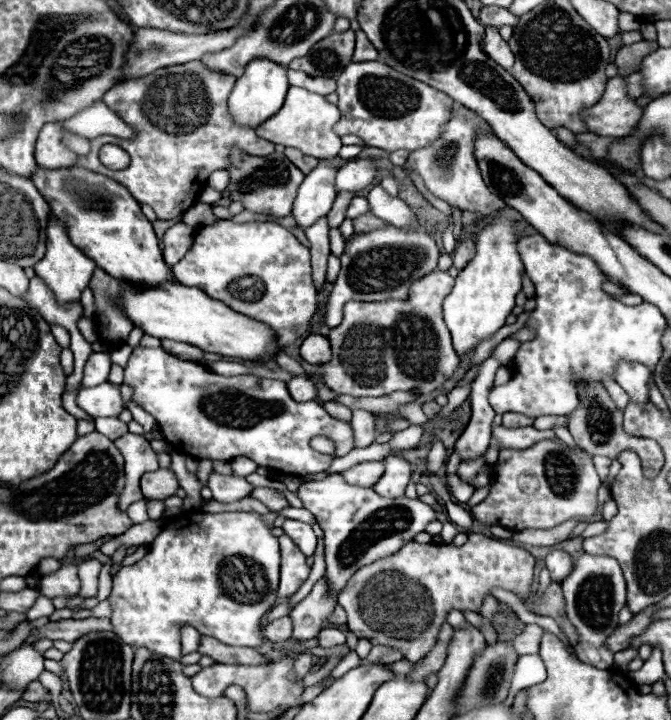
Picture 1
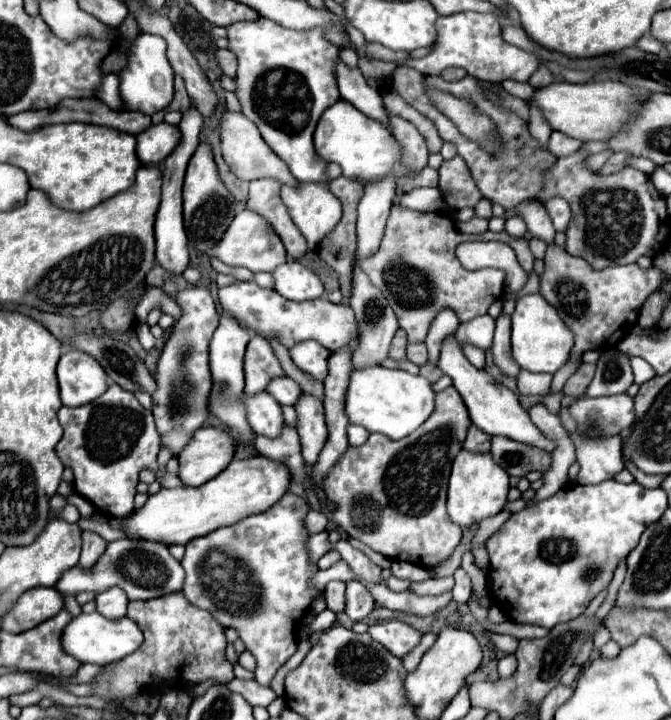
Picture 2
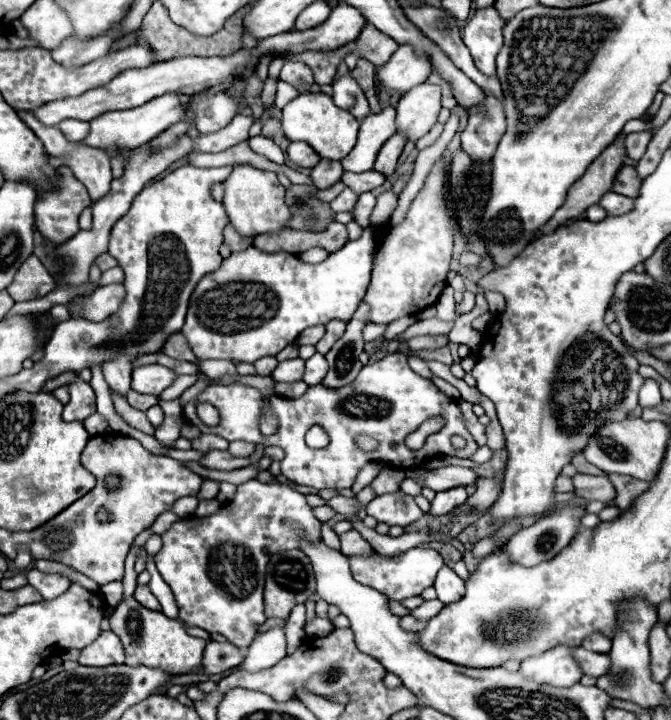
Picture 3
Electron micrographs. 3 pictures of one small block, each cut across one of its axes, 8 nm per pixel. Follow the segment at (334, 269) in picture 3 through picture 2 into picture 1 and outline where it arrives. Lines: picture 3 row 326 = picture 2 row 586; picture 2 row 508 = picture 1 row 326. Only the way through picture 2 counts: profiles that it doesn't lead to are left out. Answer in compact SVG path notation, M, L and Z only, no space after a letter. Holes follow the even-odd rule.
M216 220L214 224L198 230L192 248L180 260L180 272L176 272L176 264L170 270L176 282L200 288L210 298L226 302L232 310L270 326L276 334L280 350L294 344L308 330L310 318L316 312L316 288L312 282L310 250L303 246L290 230L276 222L236 224L232 220Z

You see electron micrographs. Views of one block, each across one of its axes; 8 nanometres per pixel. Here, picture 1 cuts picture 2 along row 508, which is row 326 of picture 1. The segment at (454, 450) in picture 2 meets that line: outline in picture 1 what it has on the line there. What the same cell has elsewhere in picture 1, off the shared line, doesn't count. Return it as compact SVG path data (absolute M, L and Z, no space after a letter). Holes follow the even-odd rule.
M434 270L410 286L406 300L346 302L342 322L328 334L332 360L322 364L322 380L334 392L356 398L384 396L398 390L430 396L460 364L452 348L450 332L442 320L442 302L452 292L452 286L454 278L448 272Z

